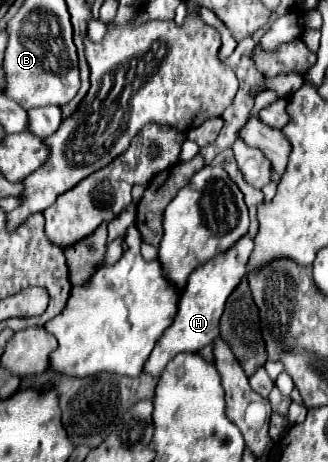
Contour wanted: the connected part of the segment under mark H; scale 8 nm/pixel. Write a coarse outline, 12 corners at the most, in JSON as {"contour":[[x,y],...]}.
{"contour":[[252,239],[194,269],[146,373],[220,335],[226,299],[248,273]]}

